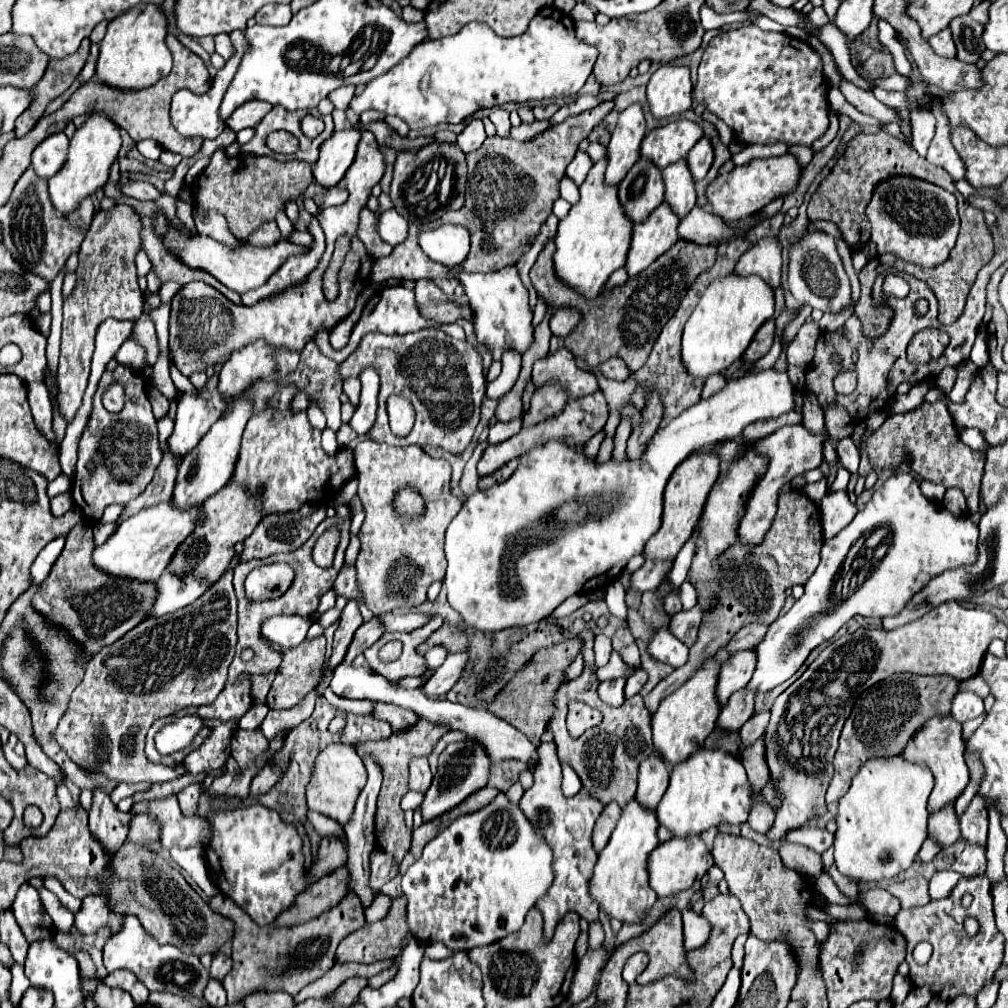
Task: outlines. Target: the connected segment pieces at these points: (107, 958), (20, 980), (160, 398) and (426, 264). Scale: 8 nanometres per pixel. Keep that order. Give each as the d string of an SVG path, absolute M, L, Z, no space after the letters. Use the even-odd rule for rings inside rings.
M126 915L122 929L118 931L118 935L112 935L106 943L104 943L104 967L108 973L116 971L116 969L128 969L132 971L138 981L142 981L146 985L148 991L168 991L174 995L202 995L202 987L206 985L206 979L210 979L210 973L206 967L202 967L200 959L194 955L186 955L182 951L178 951L178 947L174 945L160 945L156 939L152 939L144 927L138 923L138 919L134 915ZM178 971L184 971L190 975L190 981L186 985L176 985L174 975Z
M14 963L12 965L12 987L10 987L10 997L14 999L14 1003L20 1003L24 991L30 987L30 981L24 975L24 967Z
M150 387L148 397L150 397L152 409L154 409L154 417L156 417L156 421L160 421L162 417L166 417L166 415L168 415L168 409L170 409L170 401L168 401L164 395L160 395L156 387Z
M402 243L396 245L388 257L376 259L372 269L372 281L382 283L388 279L436 279L436 277L452 277L446 267L434 263L428 255L422 253L418 243Z

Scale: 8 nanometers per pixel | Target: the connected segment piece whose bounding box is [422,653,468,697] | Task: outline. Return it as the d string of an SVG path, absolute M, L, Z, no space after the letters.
M450 653L446 661L438 667L438 671L434 671L434 675L426 681L422 691L428 697L446 695L456 685L456 681L462 677L466 663L468 663L468 653Z

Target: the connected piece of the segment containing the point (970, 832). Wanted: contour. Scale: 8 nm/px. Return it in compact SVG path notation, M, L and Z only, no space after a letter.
M974 795L972 803L960 817L960 829L962 829L964 841L986 845L988 813L986 813L986 799L982 795Z

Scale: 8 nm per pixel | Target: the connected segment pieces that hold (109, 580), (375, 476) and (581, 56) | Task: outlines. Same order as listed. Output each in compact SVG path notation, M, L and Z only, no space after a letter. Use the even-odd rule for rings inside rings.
M78 523L72 527L72 531L66 535L64 551L32 597L32 607L48 623L64 629L70 639L82 647L88 659L148 619L156 599L156 583L114 577L106 571L100 571L92 563L94 547L96 545L90 525Z
M370 439L356 445L354 463L358 471L358 497L366 511L366 521L358 533L362 549L356 559L366 605L374 615L394 609L414 609L426 601L430 583L442 581L446 573L444 531L462 507L462 501L450 493L452 467L444 459L432 459L418 445L392 448ZM402 487L416 487L420 491L426 503L422 519L402 521L394 513L392 499ZM392 573L394 577L390 577Z
M544 7L532 19L528 31L514 39L502 39L490 27L486 27L486 23L474 21L464 25L462 31L452 37L434 41L424 39L422 43L418 43L398 65L394 65L384 75L372 79L366 85L366 89L350 101L348 109L356 113L376 109L388 115L398 115L414 131L436 125L450 125L450 123L456 125L480 109L490 109L512 101L524 103L524 101L542 101L542 99L576 95L584 87L588 75L592 73L596 55L598 51L594 47L576 37L572 17L554 7Z

